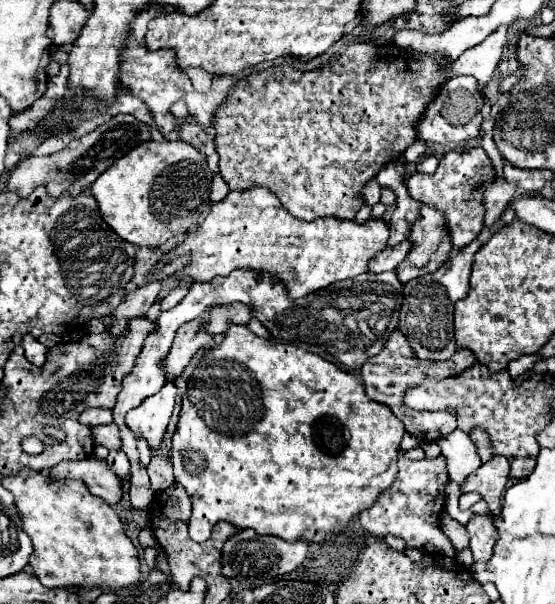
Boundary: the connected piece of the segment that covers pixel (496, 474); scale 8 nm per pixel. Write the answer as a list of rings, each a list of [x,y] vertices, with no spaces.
[[[494,455],[490,461],[482,463],[474,473],[470,473],[462,485],[462,491],[476,491],[488,503],[492,513],[500,511],[504,489],[510,477],[510,463],[502,455]]]

